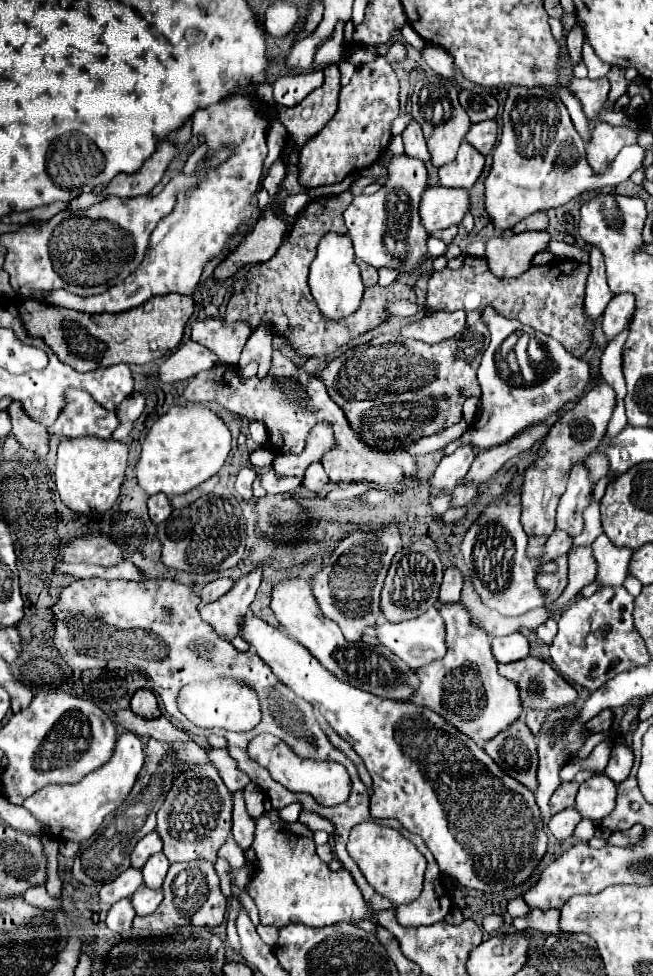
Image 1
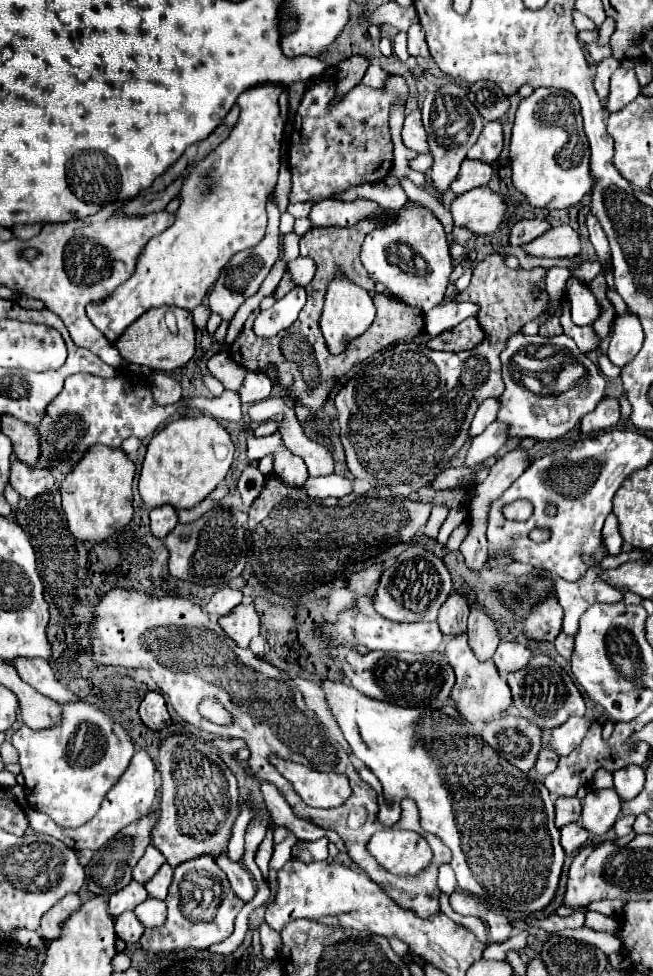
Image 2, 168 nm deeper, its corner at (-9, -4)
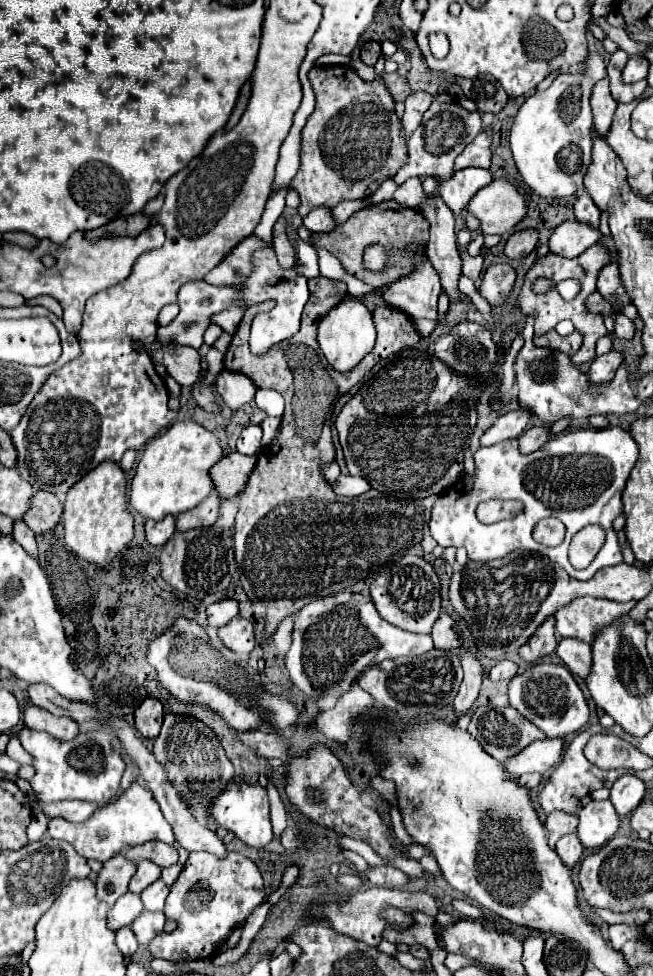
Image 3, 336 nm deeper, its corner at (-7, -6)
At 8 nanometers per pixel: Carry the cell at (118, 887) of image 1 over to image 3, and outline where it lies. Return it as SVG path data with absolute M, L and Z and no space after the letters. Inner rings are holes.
M124 893L114 907L110 907L110 913L108 913L108 927L112 931L118 931L120 927L126 927L126 925L132 925L134 919L144 911L142 907L142 901L140 901L140 895L136 893Z

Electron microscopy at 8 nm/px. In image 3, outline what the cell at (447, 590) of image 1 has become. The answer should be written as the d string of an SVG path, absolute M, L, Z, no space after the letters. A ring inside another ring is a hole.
M442 613L438 617L438 621L434 623L434 629L432 629L432 639L434 639L434 647L436 649L444 649L444 651L454 651L460 647L460 635L458 635L458 625L456 621Z

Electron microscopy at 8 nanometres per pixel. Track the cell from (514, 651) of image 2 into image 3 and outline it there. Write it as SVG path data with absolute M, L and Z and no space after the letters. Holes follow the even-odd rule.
M500 661L496 663L492 669L490 669L490 679L496 683L496 681L510 681L514 675L518 673L518 665L514 661Z

